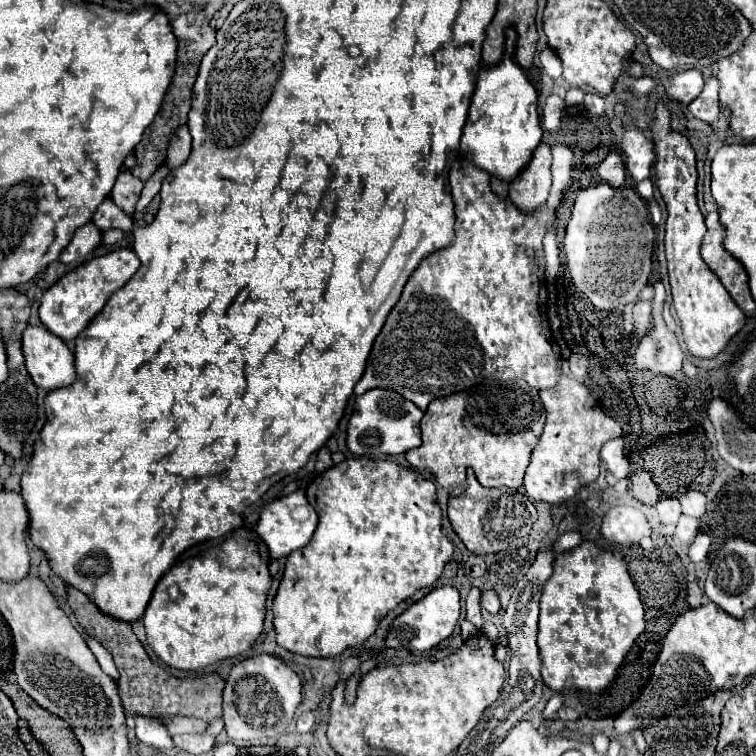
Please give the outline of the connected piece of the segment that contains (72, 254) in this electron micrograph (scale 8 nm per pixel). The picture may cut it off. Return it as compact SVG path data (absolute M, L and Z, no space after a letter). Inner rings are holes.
M84 224L82 228L78 228L74 232L74 238L72 242L64 248L62 256L60 256L60 262L64 264L70 264L74 260L80 260L84 256L88 256L90 252L94 252L98 246L102 244L102 232L96 224Z

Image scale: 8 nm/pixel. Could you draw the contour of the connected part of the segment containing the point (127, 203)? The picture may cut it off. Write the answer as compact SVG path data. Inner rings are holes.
M120 172L114 188L112 188L112 202L128 216L134 214L136 202L140 198L142 192L142 182L138 178L134 178L130 172Z

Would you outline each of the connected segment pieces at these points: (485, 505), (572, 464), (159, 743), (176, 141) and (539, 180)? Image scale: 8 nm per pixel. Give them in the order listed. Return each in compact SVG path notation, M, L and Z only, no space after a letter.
M474 474L468 476L468 488L462 496L450 498L448 502L448 520L464 542L464 546L476 554L496 554L510 548L512 542L524 540L534 522L538 520L538 512L524 490L510 490L510 488L482 488Z
M560 376L554 388L540 390L540 400L546 410L546 424L538 446L532 450L530 466L524 476L524 488L532 500L560 504L574 498L583 486L598 478L600 450L606 442L618 438L622 430L618 422L604 414L598 402L590 396L588 388L574 378Z
M140 718L136 724L136 736L140 738L140 742L144 742L156 750L172 750L174 748L174 740L168 734L168 730L164 728L162 722L158 722L154 718Z
M180 128L174 138L170 140L170 146L168 146L168 156L166 156L166 166L172 170L172 168L178 168L182 166L188 156L190 156L190 134L188 134L188 128Z
M544 142L538 144L526 172L522 172L522 176L510 184L510 202L524 214L534 214L546 204L552 186L550 162L550 146Z

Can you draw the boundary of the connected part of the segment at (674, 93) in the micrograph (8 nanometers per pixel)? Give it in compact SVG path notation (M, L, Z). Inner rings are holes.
M682 70L678 74L674 74L670 80L664 82L666 92L670 98L682 102L682 104L690 104L694 98L700 96L702 88L704 88L704 78L700 70Z

